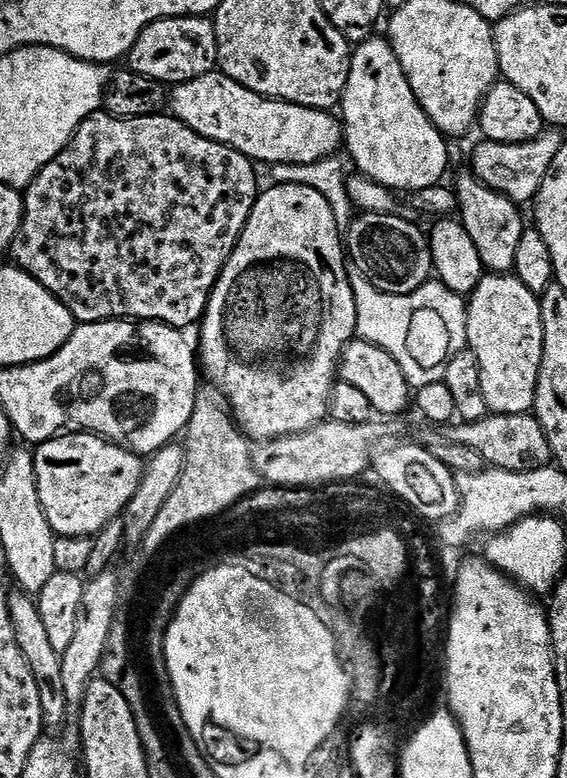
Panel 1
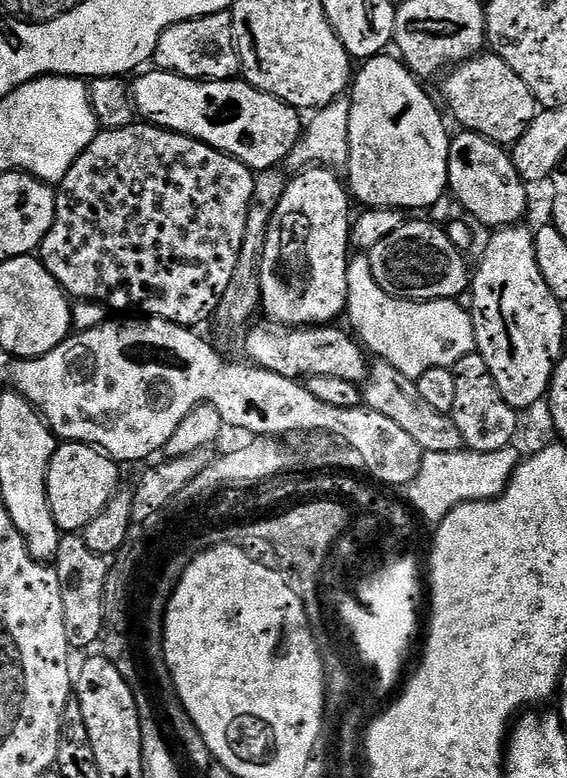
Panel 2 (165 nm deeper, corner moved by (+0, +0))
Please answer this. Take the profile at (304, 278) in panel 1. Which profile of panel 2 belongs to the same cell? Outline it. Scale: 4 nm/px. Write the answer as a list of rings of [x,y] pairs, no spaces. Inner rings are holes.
[[[305,168],[289,179],[286,194],[274,214],[266,234],[266,250],[260,259],[260,307],[273,325],[285,328],[328,326],[345,315],[348,307],[346,274],[350,259],[353,217],[348,216],[350,192],[330,168]]]

